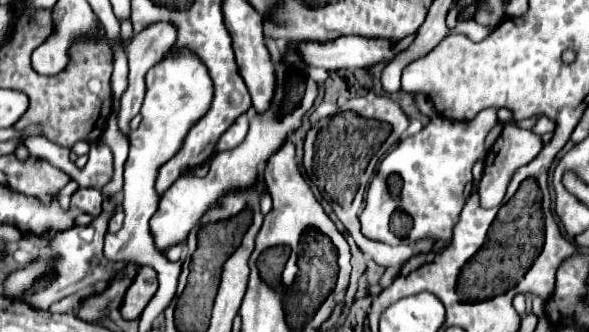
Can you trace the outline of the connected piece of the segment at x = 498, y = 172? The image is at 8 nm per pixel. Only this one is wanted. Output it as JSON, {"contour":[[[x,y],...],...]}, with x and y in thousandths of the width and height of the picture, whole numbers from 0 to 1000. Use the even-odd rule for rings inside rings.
{"contour":[[[856,373],[852,404],[846,410],[846,422],[839,428],[835,452],[825,470],[825,500],[822,500],[822,524],[818,542],[812,554],[812,590],[815,590],[815,620],[822,627],[842,627],[849,620],[856,584],[859,584],[859,560],[866,548],[866,530],[873,524],[873,512],[879,512],[883,500],[903,488],[913,458],[920,452],[920,410],[907,404],[903,392],[886,392],[879,380],[869,373]]]}

